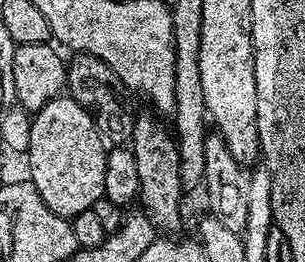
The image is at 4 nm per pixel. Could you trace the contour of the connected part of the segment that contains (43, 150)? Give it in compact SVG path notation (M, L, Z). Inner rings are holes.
M62 96L51 100L42 110L32 115L31 144L27 161L29 161L28 181L33 183L34 188L43 196L43 204L51 208L59 216L72 219L79 212L92 210L97 200L105 196L103 188L103 176L107 173L107 143L102 138L93 122L93 116L70 96Z

